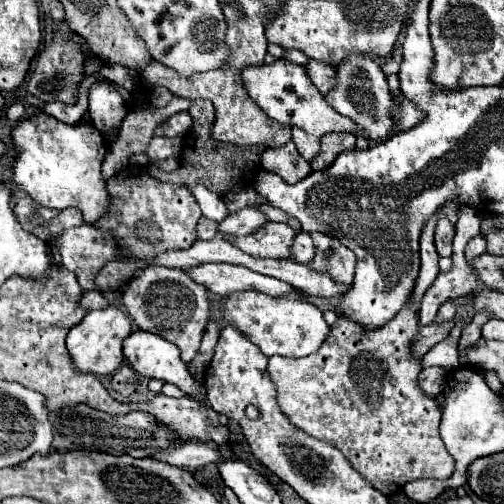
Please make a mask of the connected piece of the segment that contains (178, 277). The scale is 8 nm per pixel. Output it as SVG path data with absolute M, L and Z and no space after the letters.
M148 266L128 282L126 290L122 292L122 302L140 330L158 334L164 340L176 344L182 352L182 362L188 364L198 354L208 322L210 300L206 286L196 284L186 270Z

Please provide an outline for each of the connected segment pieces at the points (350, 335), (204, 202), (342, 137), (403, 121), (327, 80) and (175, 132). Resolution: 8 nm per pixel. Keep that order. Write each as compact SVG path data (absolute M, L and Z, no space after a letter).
M448 204L432 220L426 222L422 236L420 236L420 274L416 278L414 290L406 306L396 314L394 320L386 322L376 330L366 330L356 322L340 316L338 322L330 328L328 338L320 346L318 352L304 356L304 358L284 358L284 356L270 356L268 358L268 374L278 392L280 410L290 418L294 426L302 432L330 442L336 446L352 466L382 494L392 494L400 490L406 482L418 478L438 478L446 480L454 472L454 458L448 454L440 434L440 406L434 398L422 394L418 386L418 374L422 372L422 358L416 358L412 348L418 336L418 306L422 302L424 292L428 286L434 284L438 276L438 252L434 248L434 224L441 217L448 217L453 224L458 220L458 206Z
M188 186L188 190L194 192L194 198L200 204L200 210L202 210L202 214L206 218L222 222L228 216L222 198L218 194L214 194L214 192L210 192L206 186Z
M332 132L332 134L324 134L322 136L322 152L318 154L318 158L314 158L310 162L312 170L326 170L340 152L352 150L356 142L356 136L346 134L346 132Z
M404 96L398 106L398 132L418 126L422 122L422 118L424 118L422 110L418 106L414 106L414 102L410 98Z
M308 60L308 64L304 66L306 74L312 78L312 84L322 92L330 92L330 88L334 86L334 66L330 64L322 64L318 60Z
M178 112L164 124L163 136L168 138L168 134L170 134L170 138L176 138L176 136L184 134L186 130L190 130L190 126L192 126L190 114L188 112Z

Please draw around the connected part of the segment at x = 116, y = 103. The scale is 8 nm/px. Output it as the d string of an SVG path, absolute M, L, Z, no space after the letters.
M96 80L90 88L90 116L96 128L104 134L118 128L124 114L128 112L126 100L114 88L112 82Z

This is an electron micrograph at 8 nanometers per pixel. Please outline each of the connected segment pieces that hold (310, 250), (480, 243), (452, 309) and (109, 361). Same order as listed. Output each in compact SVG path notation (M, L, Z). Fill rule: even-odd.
M306 232L296 234L294 244L290 246L290 260L308 264L312 258L314 258L314 244L312 244L310 234L306 234Z
M478 234L478 236L474 236L474 238L468 242L468 264L472 264L474 258L482 256L484 252L486 252L486 240Z
M448 300L448 302L444 302L444 304L440 306L440 310L438 310L438 316L436 316L434 324L438 324L438 322L446 322L446 320L452 320L452 318L454 318L454 314L456 314L456 306Z
M106 306L102 310L88 310L86 316L80 320L80 324L76 324L68 332L66 346L68 346L72 362L78 366L78 370L92 372L96 376L112 374L124 360L122 342L130 336L130 332L132 332L130 318L116 306Z

